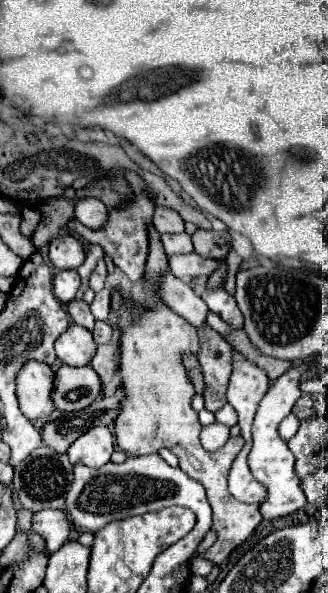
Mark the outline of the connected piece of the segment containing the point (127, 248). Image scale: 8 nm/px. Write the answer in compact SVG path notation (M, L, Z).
M128 172L126 180L130 182L130 186L136 190L136 194L140 198L134 198L134 202L122 206L120 210L112 210L110 218L108 218L108 226L104 226L104 230L88 230L86 226L80 226L78 222L70 222L68 228L78 232L86 242L90 244L98 244L102 246L104 254L112 258L112 262L132 280L132 282L140 282L144 278L144 266L146 266L146 256L148 256L148 238L146 238L146 226L152 220L154 214L154 206L152 200L146 198L144 194L144 182L138 174Z

